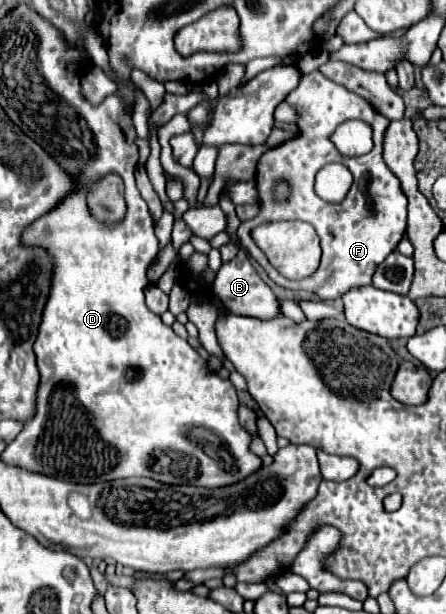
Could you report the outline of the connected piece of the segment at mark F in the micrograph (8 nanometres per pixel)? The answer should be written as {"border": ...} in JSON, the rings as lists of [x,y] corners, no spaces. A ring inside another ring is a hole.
{"border":[[[318,70],[304,74],[300,86],[288,94],[286,102],[298,114],[300,134],[292,140],[278,144],[272,150],[266,150],[260,156],[258,166],[256,166],[260,212],[256,218],[244,220],[240,224],[238,238],[240,238],[240,242],[246,242],[246,250],[250,252],[250,256],[266,270],[266,274],[278,286],[284,286],[290,290],[308,290],[308,292],[316,294],[320,300],[336,300],[352,288],[368,286],[372,282],[372,274],[378,268],[378,264],[390,252],[394,252],[398,242],[404,238],[406,196],[400,188],[398,178],[390,172],[390,168],[382,160],[382,136],[384,136],[390,120],[386,116],[382,116],[366,98],[328,80]],[[352,118],[358,118],[362,122],[370,124],[372,132],[374,132],[374,148],[368,154],[364,154],[364,158],[342,156],[330,140],[336,126],[340,126],[342,122],[352,120]],[[330,162],[342,162],[344,166],[350,168],[350,172],[354,176],[354,184],[352,184],[348,196],[338,204],[324,202],[314,192],[316,172]],[[278,178],[286,178],[292,184],[292,196],[284,204],[276,204],[272,200],[272,186]],[[276,220],[304,220],[304,222],[312,224],[316,234],[320,236],[322,262],[320,262],[320,268],[310,278],[286,280],[284,276],[280,276],[250,236],[250,230],[254,226],[264,224],[264,222],[276,222]]]}

